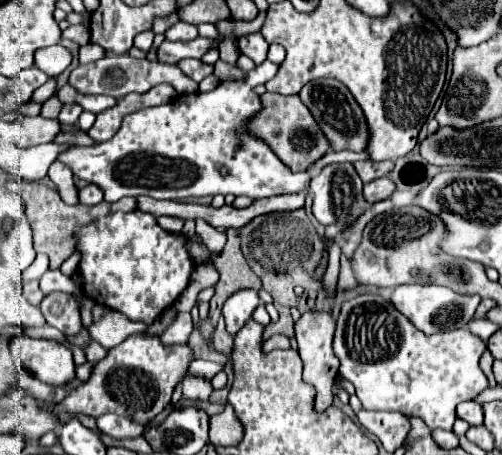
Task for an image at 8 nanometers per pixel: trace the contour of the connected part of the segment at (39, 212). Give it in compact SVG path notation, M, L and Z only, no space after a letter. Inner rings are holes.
M24 183L22 185L22 199L26 205L26 215L28 215L28 223L32 227L34 233L34 249L38 253L46 253L50 259L50 269L58 269L74 251L72 251L72 231L76 227L76 223L88 223L100 215L112 213L112 211L134 211L136 209L136 199L134 197L124 197L118 203L108 203L102 201L94 207L76 203L76 205L66 205L56 189L50 189L42 183ZM28 187L28 189L26 189Z

